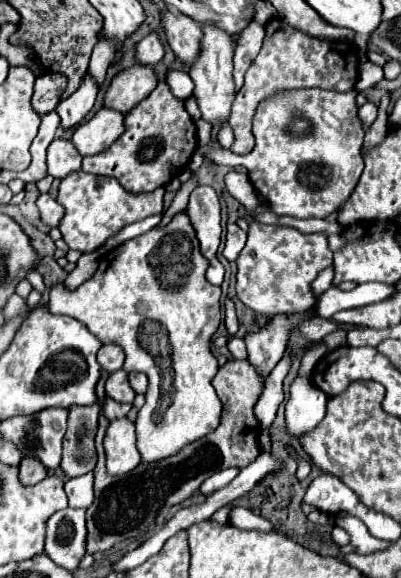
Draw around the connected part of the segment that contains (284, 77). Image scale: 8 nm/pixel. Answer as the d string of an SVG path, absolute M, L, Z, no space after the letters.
M279 17L271 19L265 25L265 41L263 49L251 63L251 67L245 73L245 83L237 91L231 111L231 129L235 133L235 143L231 147L233 153L245 155L255 147L255 139L251 133L253 115L257 111L257 105L281 91L287 89L329 89L329 91L353 91L357 83L357 47L353 41L323 41L315 39L287 23L283 23Z

